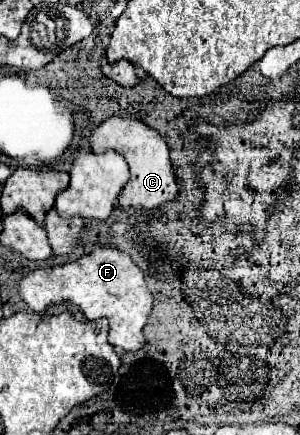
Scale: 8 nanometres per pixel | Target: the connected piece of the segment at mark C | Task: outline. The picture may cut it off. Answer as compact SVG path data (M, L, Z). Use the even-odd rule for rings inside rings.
M109 117L101 125L97 125L89 137L91 149L95 153L103 153L105 149L115 149L125 157L129 163L131 179L123 187L119 195L119 205L121 207L139 207L139 209L157 209L165 201L171 201L177 195L177 183L175 175L171 169L171 159L169 159L169 147L163 141L163 137L147 127L143 121L137 119L123 119L123 117Z

